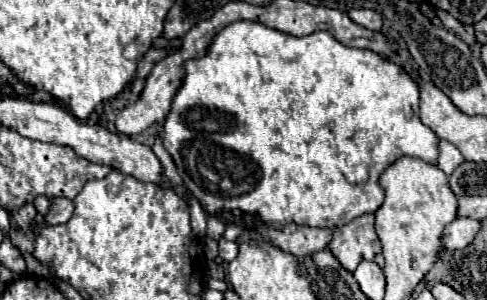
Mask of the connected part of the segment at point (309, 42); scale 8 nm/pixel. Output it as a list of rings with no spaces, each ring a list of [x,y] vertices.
[[[233,22],[225,30],[221,30],[217,36],[213,36],[205,56],[185,60],[183,72],[185,72],[185,76],[183,76],[183,82],[181,82],[177,94],[173,96],[171,112],[165,118],[161,140],[163,140],[165,150],[171,154],[173,162],[177,166],[177,172],[181,174],[185,188],[199,200],[199,204],[207,216],[221,214],[221,218],[225,222],[233,222],[233,218],[235,218],[233,210],[239,210],[241,214],[249,214],[255,218],[255,222],[261,222],[273,230],[281,230],[291,222],[295,222],[299,226],[337,228],[337,226],[349,224],[357,216],[377,212],[377,208],[383,204],[383,196],[385,196],[383,188],[379,186],[379,176],[397,158],[413,156],[413,158],[421,158],[425,162],[437,164],[439,138],[427,126],[423,126],[419,120],[419,90],[417,90],[417,84],[409,78],[409,74],[401,66],[393,64],[391,60],[387,60],[371,50],[343,46],[327,30],[297,38],[297,36],[281,34],[279,30],[273,30],[259,22]]]

